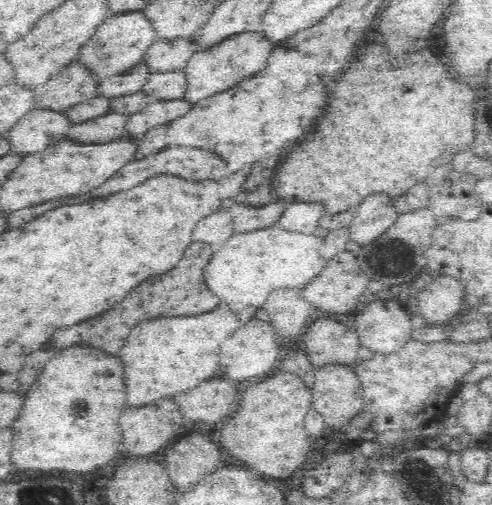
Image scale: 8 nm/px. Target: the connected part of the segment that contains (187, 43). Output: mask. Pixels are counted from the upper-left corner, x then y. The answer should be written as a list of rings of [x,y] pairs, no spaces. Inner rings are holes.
[[[191,37],[174,39],[169,42],[166,42],[166,39],[155,39],[146,50],[146,54],[143,54],[142,61],[146,63],[149,74],[180,72],[184,70],[186,63],[196,51],[198,51],[198,47],[191,42]]]

